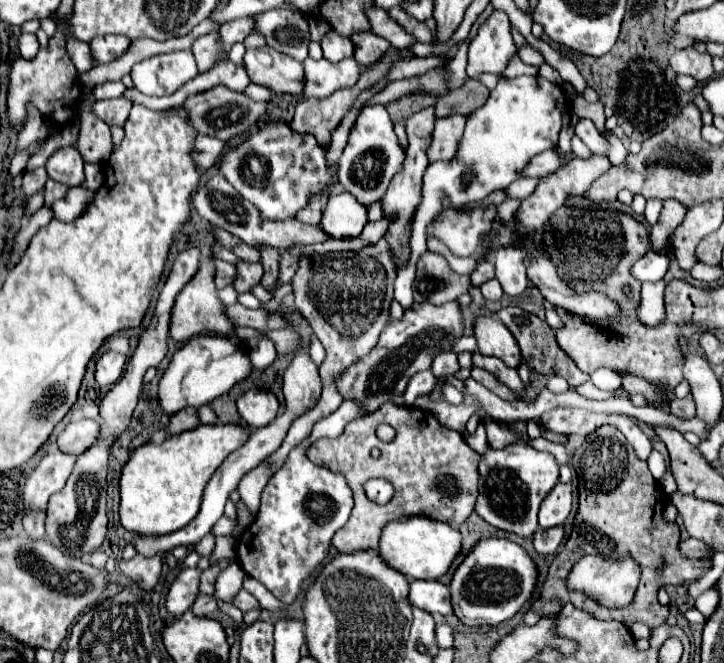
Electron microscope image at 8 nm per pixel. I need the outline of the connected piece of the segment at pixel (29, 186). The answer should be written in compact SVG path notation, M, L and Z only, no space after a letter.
M24 172L22 174L22 190L24 190L24 194L32 196L34 192L42 190L46 180L48 180L46 172Z

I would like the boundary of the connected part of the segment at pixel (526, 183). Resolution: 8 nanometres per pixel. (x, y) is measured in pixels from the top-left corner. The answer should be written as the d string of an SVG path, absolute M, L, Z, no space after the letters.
M520 178L520 180L514 180L512 186L508 188L508 194L510 198L526 198L534 192L534 188L538 186L538 178Z

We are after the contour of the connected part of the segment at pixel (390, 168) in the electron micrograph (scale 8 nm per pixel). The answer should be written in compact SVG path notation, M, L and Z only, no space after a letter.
M368 106L362 108L356 124L350 130L348 136L348 144L340 156L340 186L348 192L354 192L354 196L358 196L358 200L362 200L362 204L370 206L372 202L380 200L386 194L386 188L392 180L392 176L398 172L398 168L402 166L404 160L404 150L398 144L398 138L394 136L392 130L392 120L386 112L384 106Z

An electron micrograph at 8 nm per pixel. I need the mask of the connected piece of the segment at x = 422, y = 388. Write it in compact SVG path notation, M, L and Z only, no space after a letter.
M418 372L410 378L408 388L404 392L404 402L406 406L412 406L416 402L416 398L428 394L436 384L436 376L432 372Z

